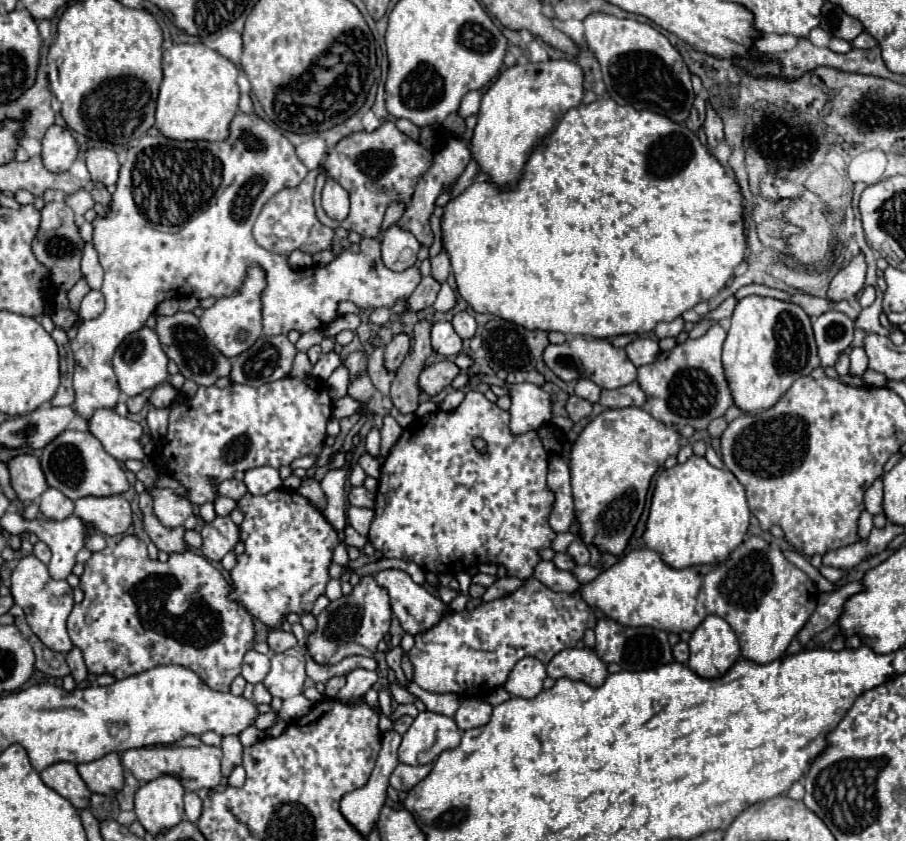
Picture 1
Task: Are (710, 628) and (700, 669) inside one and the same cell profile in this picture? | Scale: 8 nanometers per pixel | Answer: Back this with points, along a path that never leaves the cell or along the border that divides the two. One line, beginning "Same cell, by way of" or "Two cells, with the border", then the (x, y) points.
Same cell, by way of (714, 642), (707, 649)

